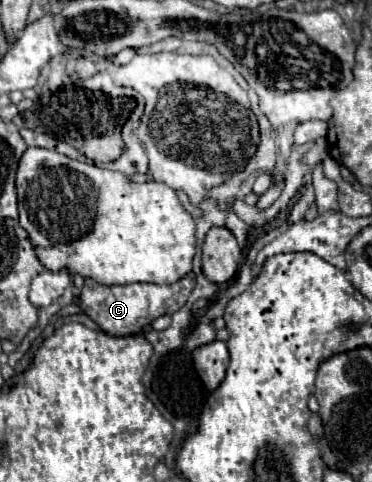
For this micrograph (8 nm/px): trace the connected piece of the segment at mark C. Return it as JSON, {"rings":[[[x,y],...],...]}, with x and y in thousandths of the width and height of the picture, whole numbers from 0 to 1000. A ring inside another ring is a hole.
{"rings":[[[508,564],[470,589],[427,593],[427,589],[331,589],[331,593],[282,593],[245,577],[228,577],[228,593],[212,614],[218,643],[261,668],[261,676],[298,697],[347,697],[358,689],[379,689],[411,664],[438,651],[465,651],[487,643],[519,602],[524,573]]]}

